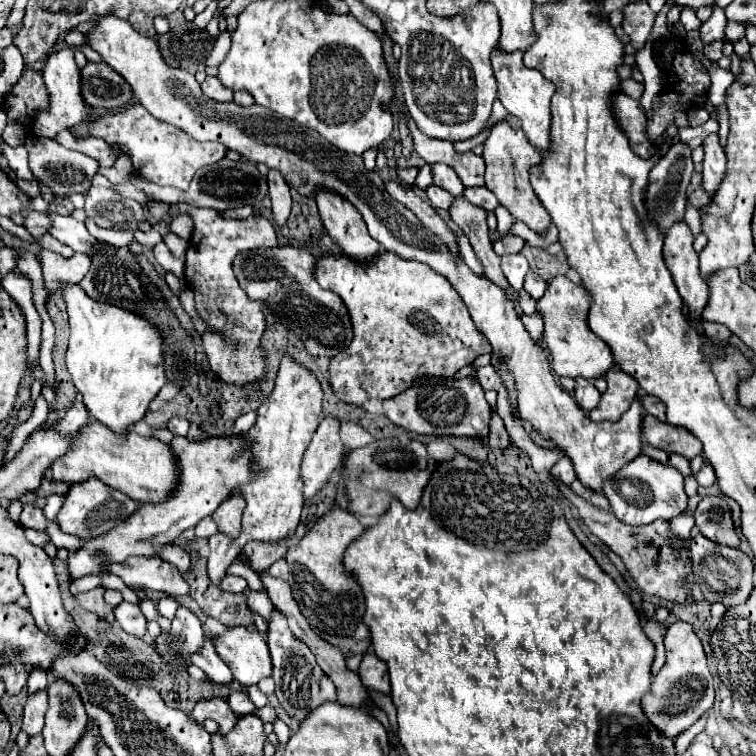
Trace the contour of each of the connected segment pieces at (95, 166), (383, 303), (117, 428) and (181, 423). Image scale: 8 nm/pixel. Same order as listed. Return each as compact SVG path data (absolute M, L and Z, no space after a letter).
M29 137L25 141L27 151L29 151L29 169L33 171L33 175L41 181L45 181L57 195L67 197L73 193L81 193L85 195L87 189L91 187L93 177L99 173L99 163L79 151L71 151L67 147L63 147L61 143L57 143L55 139L47 139L47 137Z
M381 251L377 261L363 269L345 255L325 255L317 263L315 277L323 289L331 289L343 299L353 323L351 345L335 355L329 365L331 389L343 403L363 405L365 399L391 399L427 375L452 378L455 371L491 351L489 341L477 331L457 291L425 263L405 261L391 251Z
M61 287L65 293L71 337L67 369L89 413L115 433L123 435L129 425L143 419L149 403L165 385L165 345L153 323L139 315L93 301L81 287Z
M173 417L173 419L167 423L167 429L169 429L173 435L187 435L187 431L189 431L189 421L183 419L183 417Z

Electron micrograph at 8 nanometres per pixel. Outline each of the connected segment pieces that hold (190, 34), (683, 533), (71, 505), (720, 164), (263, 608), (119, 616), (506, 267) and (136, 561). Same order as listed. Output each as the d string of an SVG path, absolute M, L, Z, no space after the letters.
M189 21L175 23L165 35L157 37L165 63L183 69L203 63L213 47L213 41L215 39L205 29L193 27Z
M683 513L683 515L679 515L679 517L675 517L675 519L671 519L671 541L675 543L675 541L681 541L681 539L687 539L687 537L691 537L691 529L693 529L693 525L695 525L695 521L693 521L693 515L687 515L687 513Z
M89 479L85 483L73 485L65 497L65 503L61 507L61 511L57 513L57 523L61 525L61 529L65 533L77 535L81 539L91 539L91 537L99 537L105 535L107 531L111 531L115 525L123 523L125 519L129 519L129 515L133 515L133 511L139 509L139 503L135 503L133 499L129 499L127 495L107 487L105 483L101 483L99 479Z
M711 133L705 143L705 159L703 159L703 189L713 199L717 189L721 187L723 175L727 171L727 157L719 145L719 135Z
M249 591L247 603L251 609L255 609L259 615L269 619L269 611L273 611L273 603L265 591Z
M123 601L121 605L115 607L115 619L119 621L121 629L133 637L143 639L147 633L147 621L139 609L139 605L131 605Z
M503 255L501 257L501 269L503 269L507 281L511 283L511 287L515 291L519 291L525 283L525 275L529 271L527 259L523 255Z
M129 557L123 563L111 563L111 567L105 569L111 575L121 577L127 587L153 589L169 597L189 593L189 585L179 571L159 557Z

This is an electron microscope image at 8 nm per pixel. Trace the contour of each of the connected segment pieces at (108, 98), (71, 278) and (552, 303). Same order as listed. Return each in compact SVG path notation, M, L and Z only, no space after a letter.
M87 63L81 71L81 91L91 107L121 111L133 101L129 83L107 63Z
M41 251L41 267L43 267L43 279L47 289L53 293L63 283L81 283L81 279L87 275L91 267L91 259L87 255L73 255L63 257L53 251Z
M555 277L549 283L547 293L537 301L537 311L543 313L545 321L543 341L553 357L553 371L559 377L585 377L593 381L607 375L607 371L615 365L609 345L603 343L587 325L589 309L591 295L583 287L573 285L567 277Z

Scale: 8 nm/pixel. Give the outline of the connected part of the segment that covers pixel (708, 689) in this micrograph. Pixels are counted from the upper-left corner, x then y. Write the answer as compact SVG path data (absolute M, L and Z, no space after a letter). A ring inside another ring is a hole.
M685 621L673 623L665 631L663 641L667 661L661 667L659 675L653 679L649 695L643 697L643 711L657 729L661 729L669 737L675 737L679 731L695 723L701 717L701 713L711 709L715 701L715 681L709 671L703 645L689 623Z

